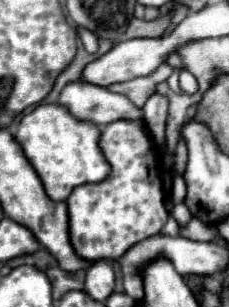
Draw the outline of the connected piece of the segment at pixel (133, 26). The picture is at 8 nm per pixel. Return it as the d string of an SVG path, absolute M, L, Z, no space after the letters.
M162 16L162 18L154 20L154 22L146 22L146 20L136 20L134 18L124 36L126 38L158 38L166 30L168 22L170 22L170 16Z

